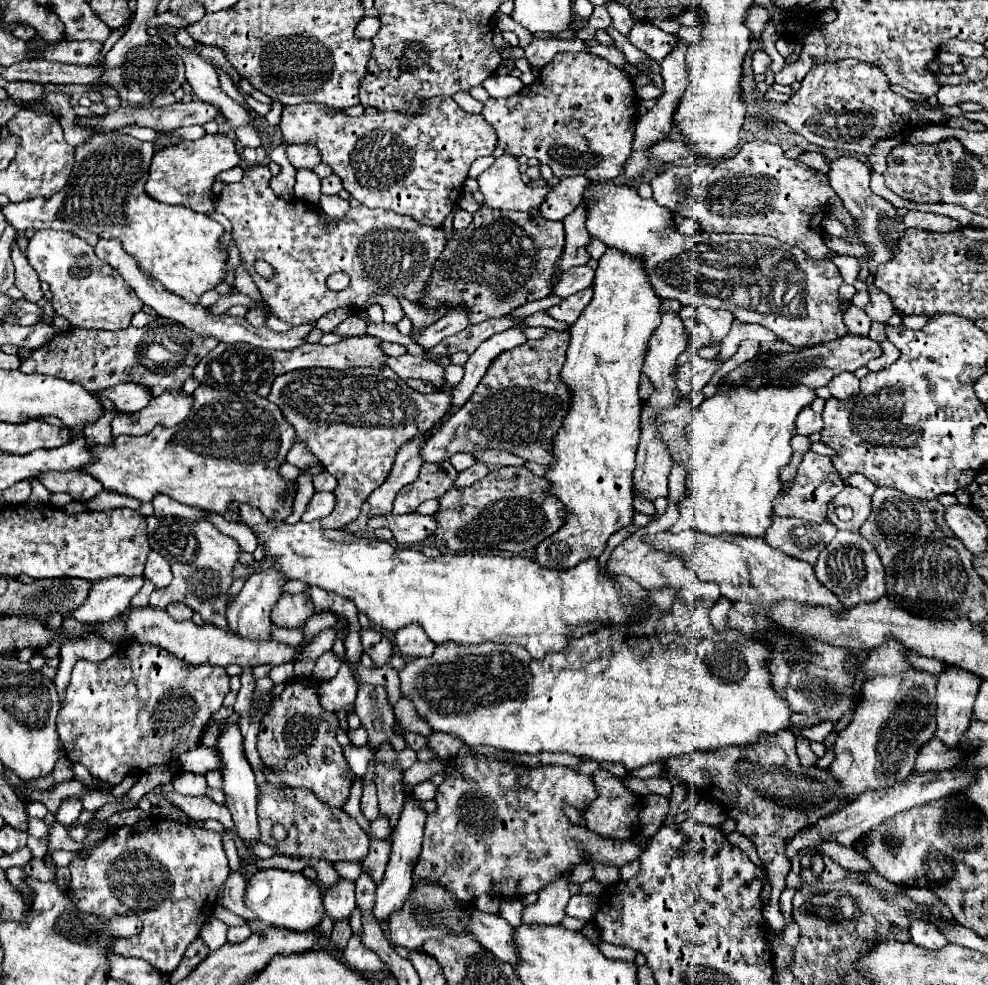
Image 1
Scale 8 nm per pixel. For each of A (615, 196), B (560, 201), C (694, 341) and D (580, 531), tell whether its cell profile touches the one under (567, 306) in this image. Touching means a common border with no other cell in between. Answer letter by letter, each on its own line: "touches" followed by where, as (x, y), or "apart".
A: apart
B: apart
C: apart
D: touches (585, 306)

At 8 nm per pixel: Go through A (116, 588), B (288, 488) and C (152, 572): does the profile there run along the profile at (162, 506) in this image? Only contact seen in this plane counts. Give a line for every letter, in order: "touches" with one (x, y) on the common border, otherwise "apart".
A: apart
B: touches (176, 500)
C: apart

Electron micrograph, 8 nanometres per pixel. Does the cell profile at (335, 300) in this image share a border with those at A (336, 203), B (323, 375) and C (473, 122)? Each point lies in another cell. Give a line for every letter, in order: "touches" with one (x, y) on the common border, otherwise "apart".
A: touches (330, 215)
B: apart
C: touches (401, 214)

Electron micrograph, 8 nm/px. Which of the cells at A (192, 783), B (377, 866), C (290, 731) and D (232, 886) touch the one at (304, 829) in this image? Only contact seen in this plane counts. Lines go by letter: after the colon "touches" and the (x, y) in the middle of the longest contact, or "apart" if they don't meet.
A: apart
B: touches (367, 852)
C: touches (315, 795)
D: apart

